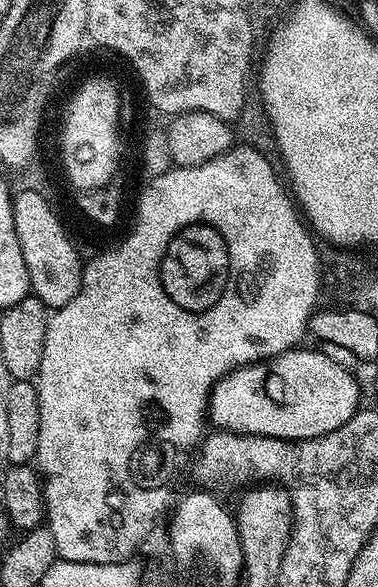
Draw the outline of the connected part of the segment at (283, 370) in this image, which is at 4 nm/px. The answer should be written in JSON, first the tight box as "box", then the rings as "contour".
{"box":[208,347,362,440],"contour":[[[305,347],[291,348],[270,360],[260,360],[258,364],[249,364],[227,373],[209,394],[208,423],[223,432],[285,440],[311,439],[338,430],[362,407],[361,388],[350,369],[339,366],[339,362],[331,362],[331,358],[316,347]]]}

